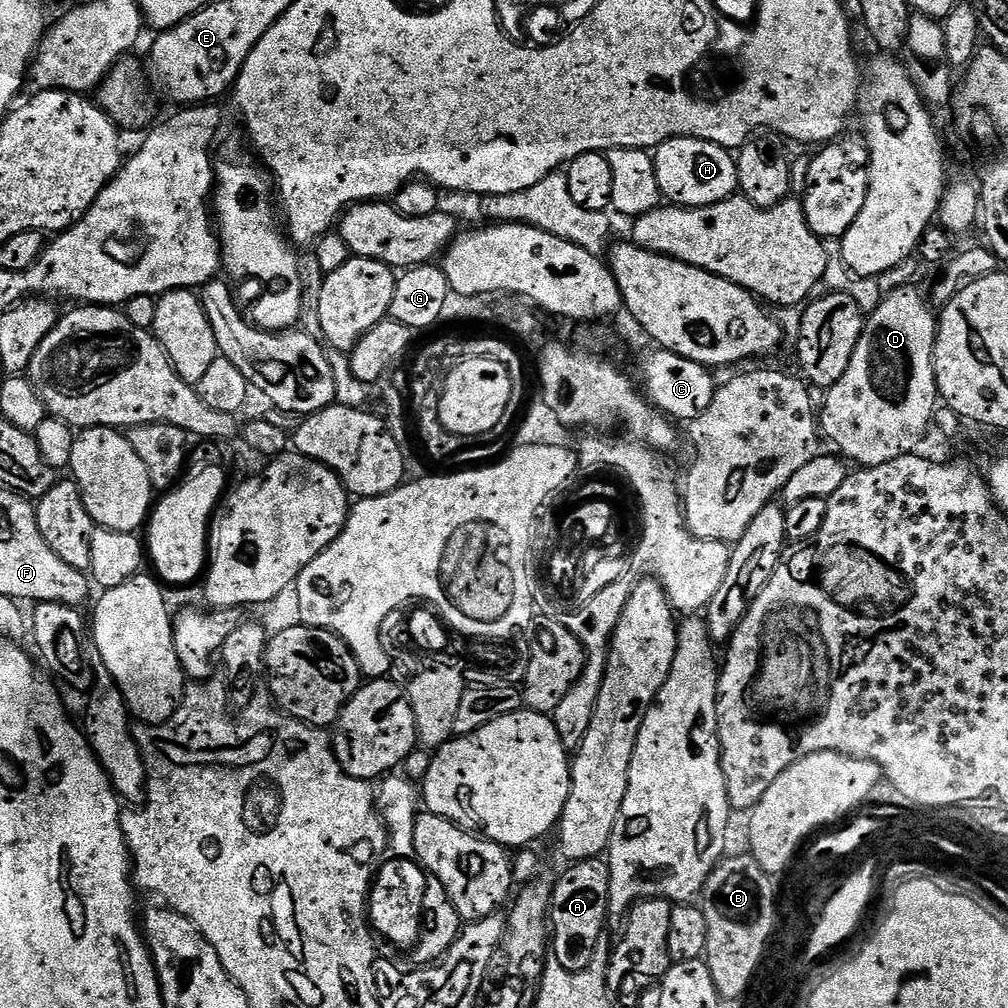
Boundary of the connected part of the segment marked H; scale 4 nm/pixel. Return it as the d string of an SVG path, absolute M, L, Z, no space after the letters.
M671 136L654 149L656 181L661 197L682 208L705 208L737 195L740 183L736 156L714 142L693 136Z

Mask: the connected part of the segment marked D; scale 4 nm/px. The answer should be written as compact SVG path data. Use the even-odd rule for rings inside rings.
M896 288L873 312L867 313L864 329L858 338L858 346L854 346L854 354L850 358L850 366L846 366L846 374L842 374L842 378L838 378L838 382L834 387L827 389L824 400L824 412L819 417L818 424L822 429L823 435L832 439L832 444L837 453L845 461L851 462L860 468L873 468L874 466L882 466L886 462L890 462L899 456L907 456L915 453L916 448L924 440L924 435L928 432L928 427L933 427L934 417L938 411L938 393L936 391L936 375L934 374L934 346L936 345L936 322L937 313L930 307L929 301L916 288Z

